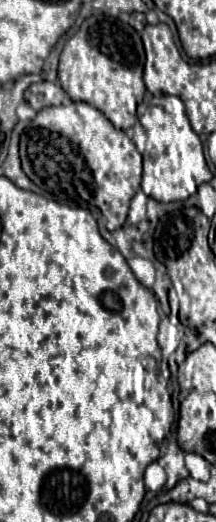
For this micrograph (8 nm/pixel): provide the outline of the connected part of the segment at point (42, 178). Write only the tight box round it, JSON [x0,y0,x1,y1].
[20,102,142,232]

